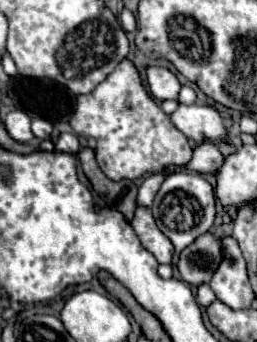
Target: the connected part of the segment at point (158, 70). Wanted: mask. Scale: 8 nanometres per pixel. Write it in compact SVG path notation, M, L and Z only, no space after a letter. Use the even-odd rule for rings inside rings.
M148 65L146 67L146 81L148 81L150 93L152 93L154 99L158 99L158 101L178 99L180 83L178 83L176 75L172 71L168 71L166 67Z

